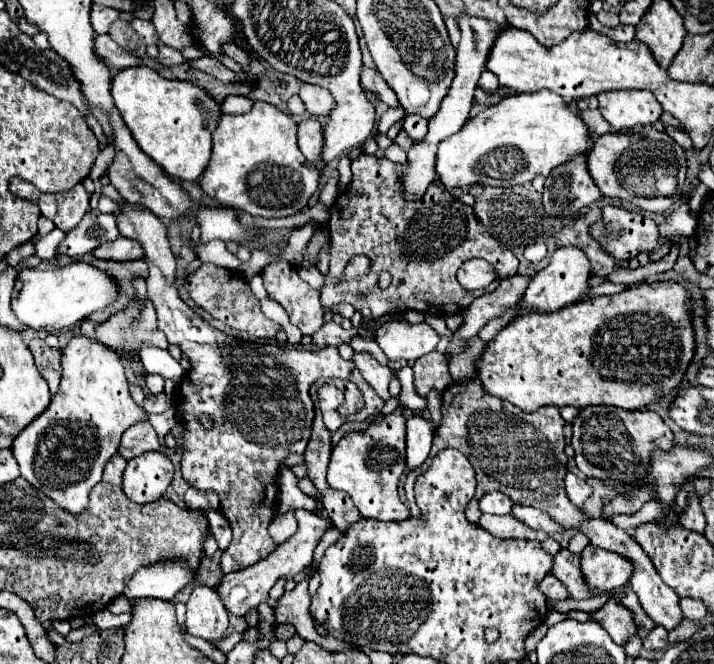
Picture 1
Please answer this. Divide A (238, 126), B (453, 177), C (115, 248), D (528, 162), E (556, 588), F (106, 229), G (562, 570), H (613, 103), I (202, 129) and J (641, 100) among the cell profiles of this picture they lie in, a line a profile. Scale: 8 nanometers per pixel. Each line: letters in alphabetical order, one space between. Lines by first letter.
A
B D
C
E
F
G
H J
I

